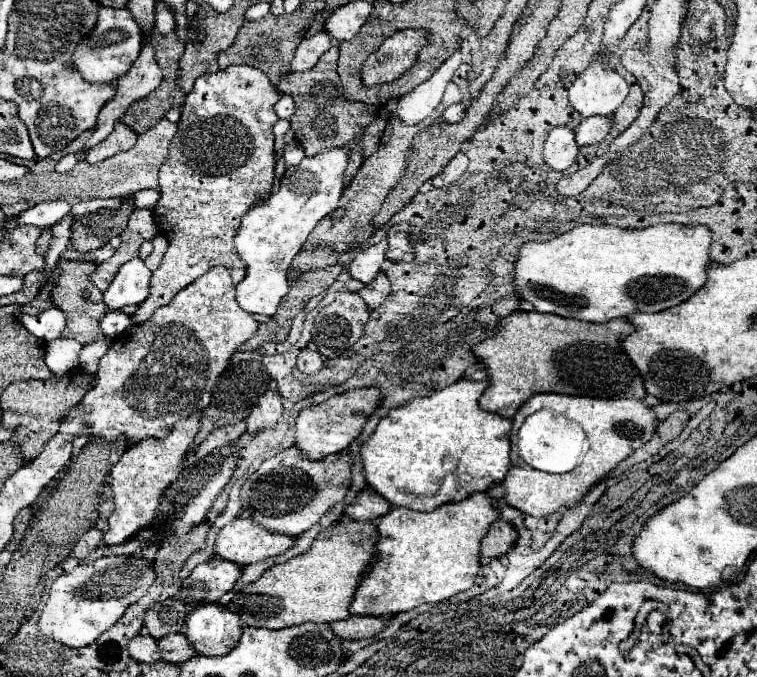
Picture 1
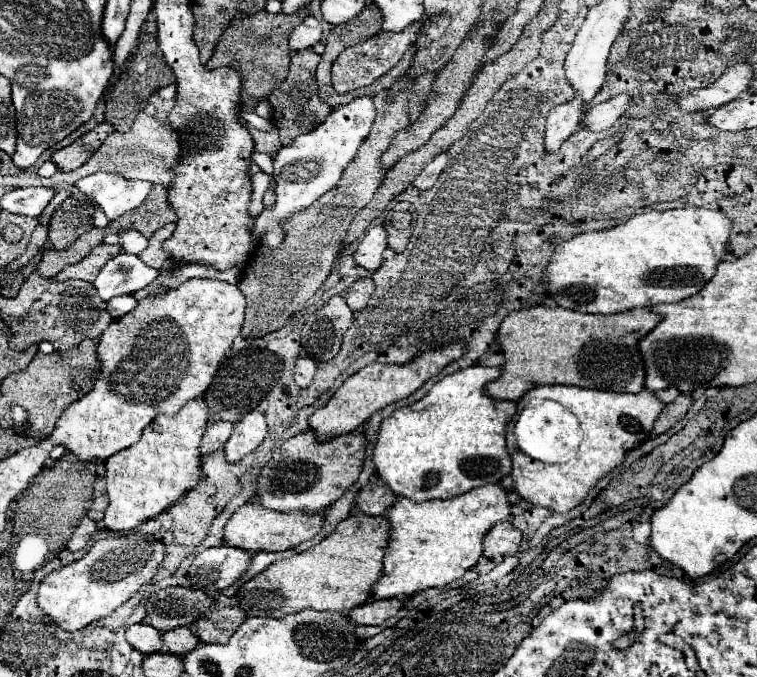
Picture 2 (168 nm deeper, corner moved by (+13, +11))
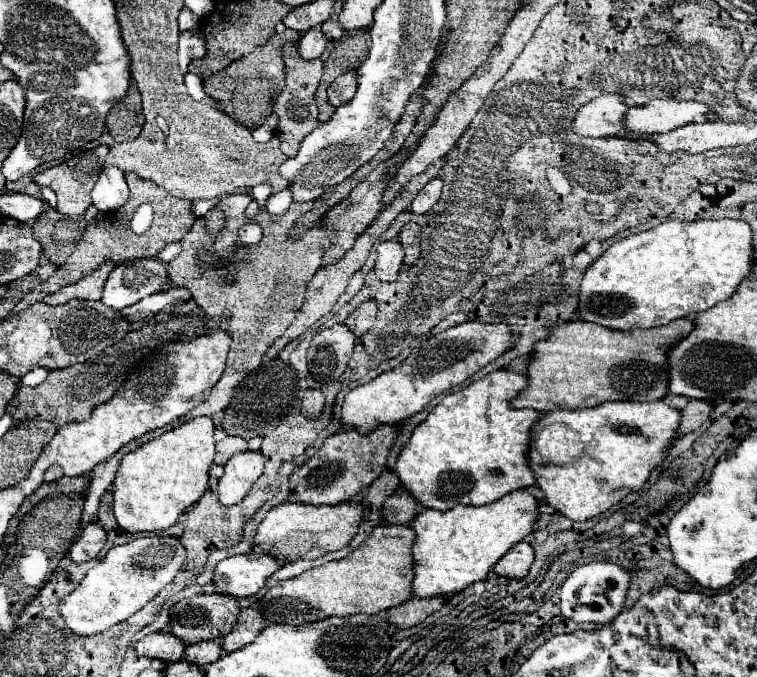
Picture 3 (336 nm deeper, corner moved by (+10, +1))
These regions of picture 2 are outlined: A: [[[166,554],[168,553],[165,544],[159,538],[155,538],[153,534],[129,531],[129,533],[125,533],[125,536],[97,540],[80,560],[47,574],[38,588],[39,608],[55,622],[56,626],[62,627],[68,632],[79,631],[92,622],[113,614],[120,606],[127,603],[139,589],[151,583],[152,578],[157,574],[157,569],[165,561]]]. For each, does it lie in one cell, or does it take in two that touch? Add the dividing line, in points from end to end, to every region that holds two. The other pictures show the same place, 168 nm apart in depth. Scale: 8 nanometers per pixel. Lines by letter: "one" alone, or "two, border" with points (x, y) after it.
A: one

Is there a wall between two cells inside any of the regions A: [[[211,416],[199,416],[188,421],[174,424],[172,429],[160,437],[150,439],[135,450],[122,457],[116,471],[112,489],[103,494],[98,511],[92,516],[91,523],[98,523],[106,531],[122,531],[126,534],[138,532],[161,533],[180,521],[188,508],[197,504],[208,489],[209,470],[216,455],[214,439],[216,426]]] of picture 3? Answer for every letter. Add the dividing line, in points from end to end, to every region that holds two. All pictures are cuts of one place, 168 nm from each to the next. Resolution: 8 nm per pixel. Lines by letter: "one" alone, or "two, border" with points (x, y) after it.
A: two, border (112, 489), (112, 513), (118, 529)

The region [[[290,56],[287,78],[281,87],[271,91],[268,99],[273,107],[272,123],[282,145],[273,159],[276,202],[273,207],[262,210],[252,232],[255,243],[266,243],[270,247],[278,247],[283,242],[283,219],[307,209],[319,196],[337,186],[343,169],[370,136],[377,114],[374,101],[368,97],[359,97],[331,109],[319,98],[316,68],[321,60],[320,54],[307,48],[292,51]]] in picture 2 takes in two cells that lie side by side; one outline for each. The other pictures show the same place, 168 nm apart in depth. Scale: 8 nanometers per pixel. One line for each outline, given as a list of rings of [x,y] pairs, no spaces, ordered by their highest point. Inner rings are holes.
[[[313,48],[292,51],[290,53],[290,65],[287,78],[281,87],[271,91],[268,101],[273,107],[272,123],[278,130],[279,140],[282,146],[287,146],[296,136],[313,131],[315,127],[324,122],[332,109],[319,98],[316,68],[321,60]]]
[[[359,97],[348,104],[332,109],[324,122],[313,131],[300,134],[287,146],[282,146],[273,159],[272,174],[276,202],[273,207],[262,210],[252,232],[255,243],[278,247],[284,239],[281,222],[296,211],[307,209],[319,196],[337,186],[343,169],[358,154],[361,144],[370,136],[377,111],[374,101]]]

